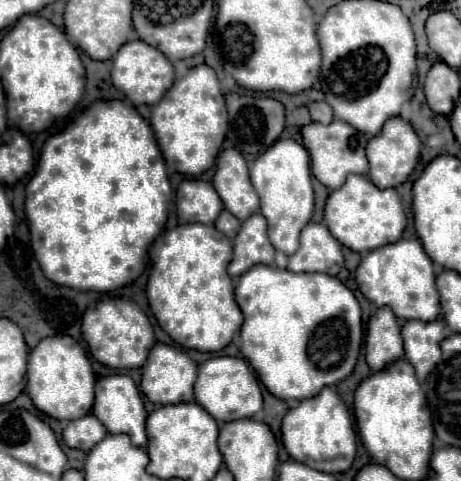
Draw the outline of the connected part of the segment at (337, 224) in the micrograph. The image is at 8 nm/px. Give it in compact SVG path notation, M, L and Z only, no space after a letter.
M352 173L340 189L328 195L324 205L324 225L344 247L352 251L372 251L402 237L406 215L394 189L378 189L366 175Z

